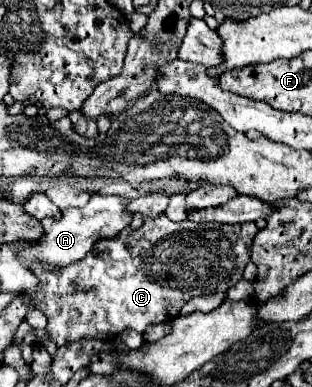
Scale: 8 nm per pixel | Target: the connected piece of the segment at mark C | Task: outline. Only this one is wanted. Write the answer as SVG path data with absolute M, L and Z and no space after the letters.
M165 214L145 220L145 224L139 230L121 230L115 238L107 238L95 244L95 248L79 262L67 266L67 268L53 268L53 266L45 266L45 264L35 264L33 270L37 274L39 282L39 292L37 292L37 308L47 316L47 334L49 338L57 344L57 346L65 346L83 338L99 338L99 340L109 340L115 338L117 334L121 334L123 330L137 330L137 332L145 332L147 326L151 324L159 324L159 322L169 322L173 318L177 318L179 310L183 308L185 302L189 302L193 296L207 296L207 294L217 294L217 292L227 292L233 284L237 284L243 278L243 268L249 262L251 256L251 242L257 234L257 226L253 222L245 222L245 224L217 224L217 222L191 222L191 220L183 220L183 222L171 222Z

